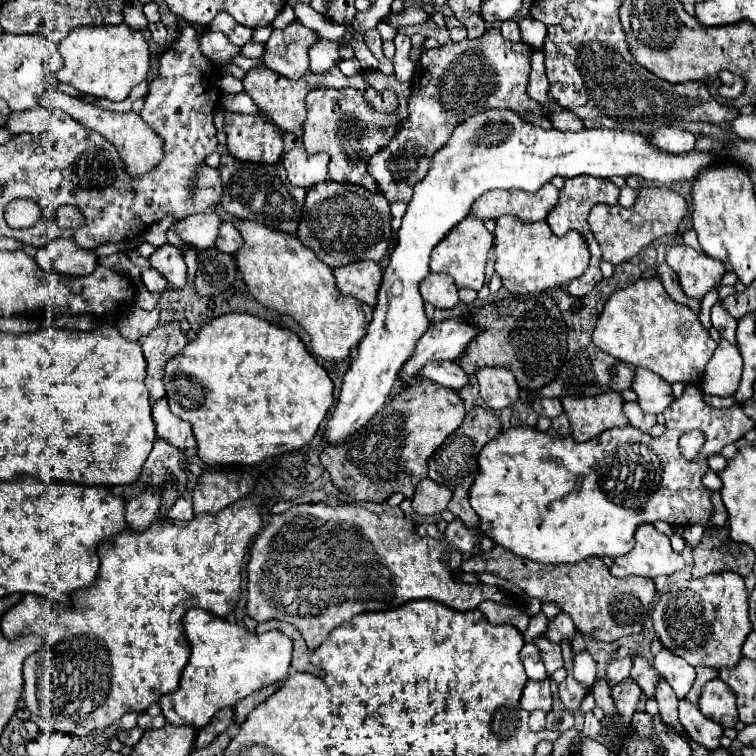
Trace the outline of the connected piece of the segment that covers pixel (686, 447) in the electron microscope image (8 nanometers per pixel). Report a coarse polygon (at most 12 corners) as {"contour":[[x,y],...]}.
{"contour":[[700,430],[688,432],[680,440],[680,452],[694,460],[704,444]]}

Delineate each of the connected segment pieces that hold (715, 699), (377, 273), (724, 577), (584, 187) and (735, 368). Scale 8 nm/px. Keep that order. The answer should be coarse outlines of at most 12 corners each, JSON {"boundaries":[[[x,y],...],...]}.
{"boundaries":[[[720,678],[702,686],[698,708],[706,718],[734,728],[736,698]],[[378,262],[334,270],[340,292],[374,306],[382,282]],[[734,572],[672,582],[652,622],[690,666],[734,668],[752,630]],[[590,176],[568,178],[546,222],[554,234],[578,230],[598,272],[600,246],[586,218],[596,204],[616,204],[620,188]],[[722,338],[700,388],[732,396],[742,376],[740,350]]]}

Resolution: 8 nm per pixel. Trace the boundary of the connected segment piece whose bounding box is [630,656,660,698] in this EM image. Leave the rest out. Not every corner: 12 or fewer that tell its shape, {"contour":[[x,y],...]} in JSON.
{"contour":[[644,656],[634,658],[630,678],[654,696],[656,668]]}

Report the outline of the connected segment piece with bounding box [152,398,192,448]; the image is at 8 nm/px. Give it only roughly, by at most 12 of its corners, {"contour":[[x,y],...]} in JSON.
{"contour":[[166,398],[152,404],[158,438],[184,448],[190,424],[170,412]]}

